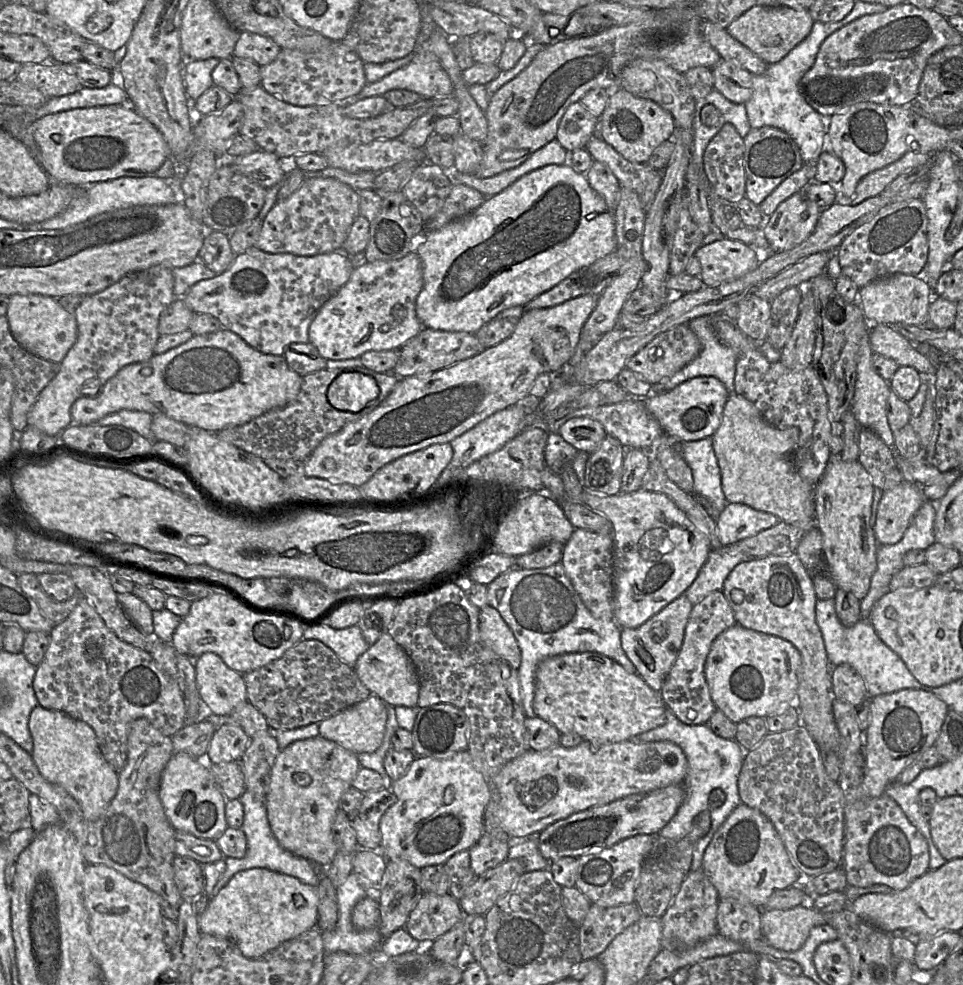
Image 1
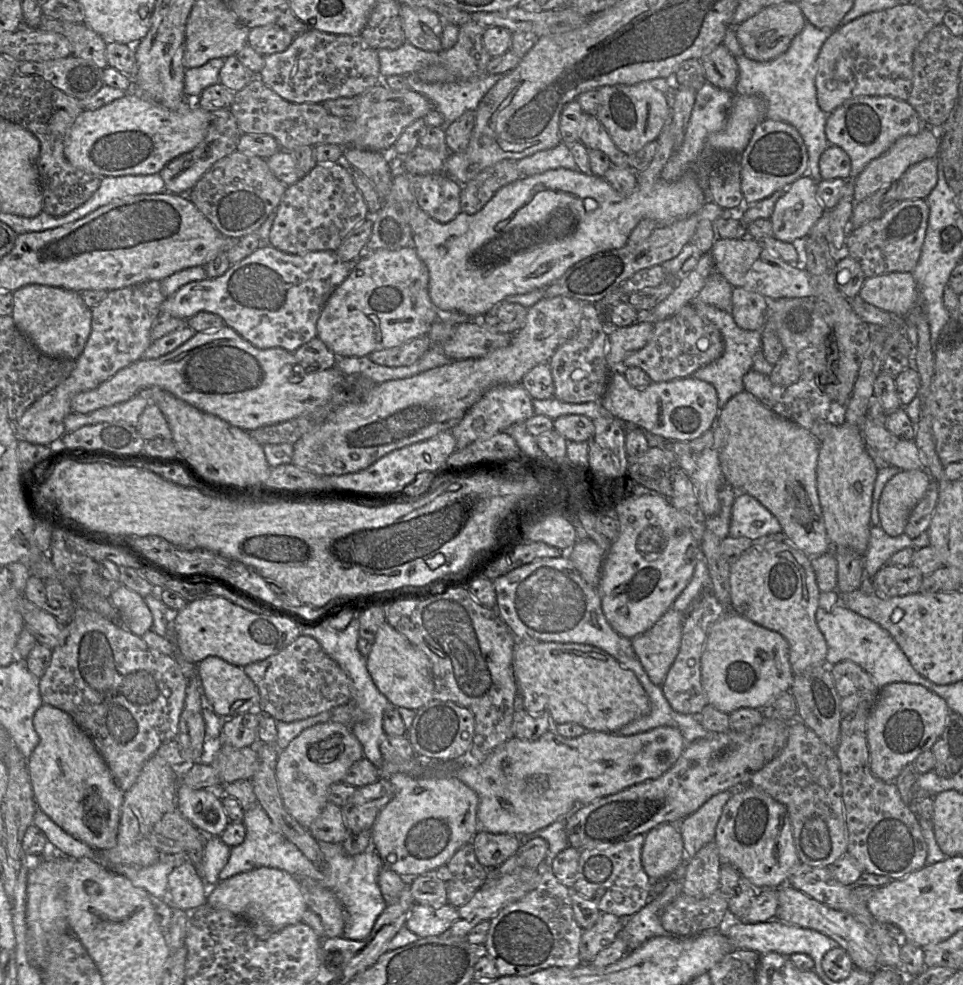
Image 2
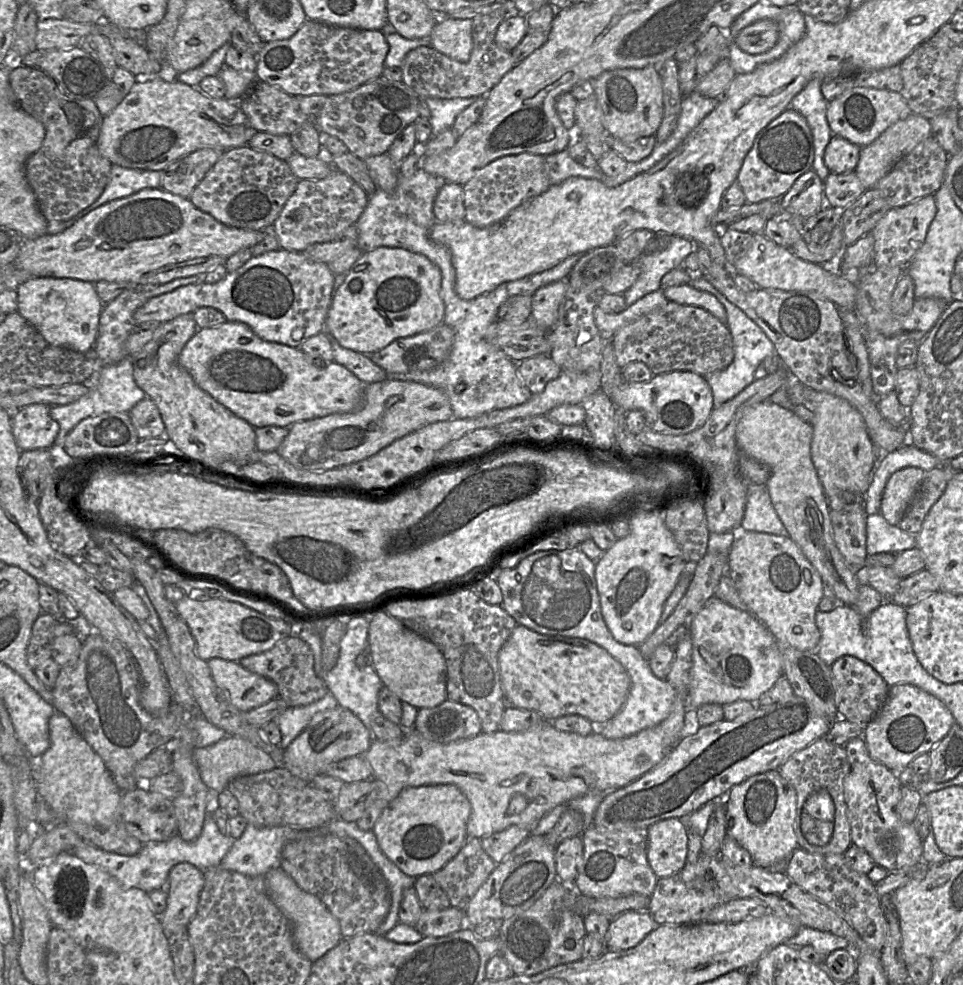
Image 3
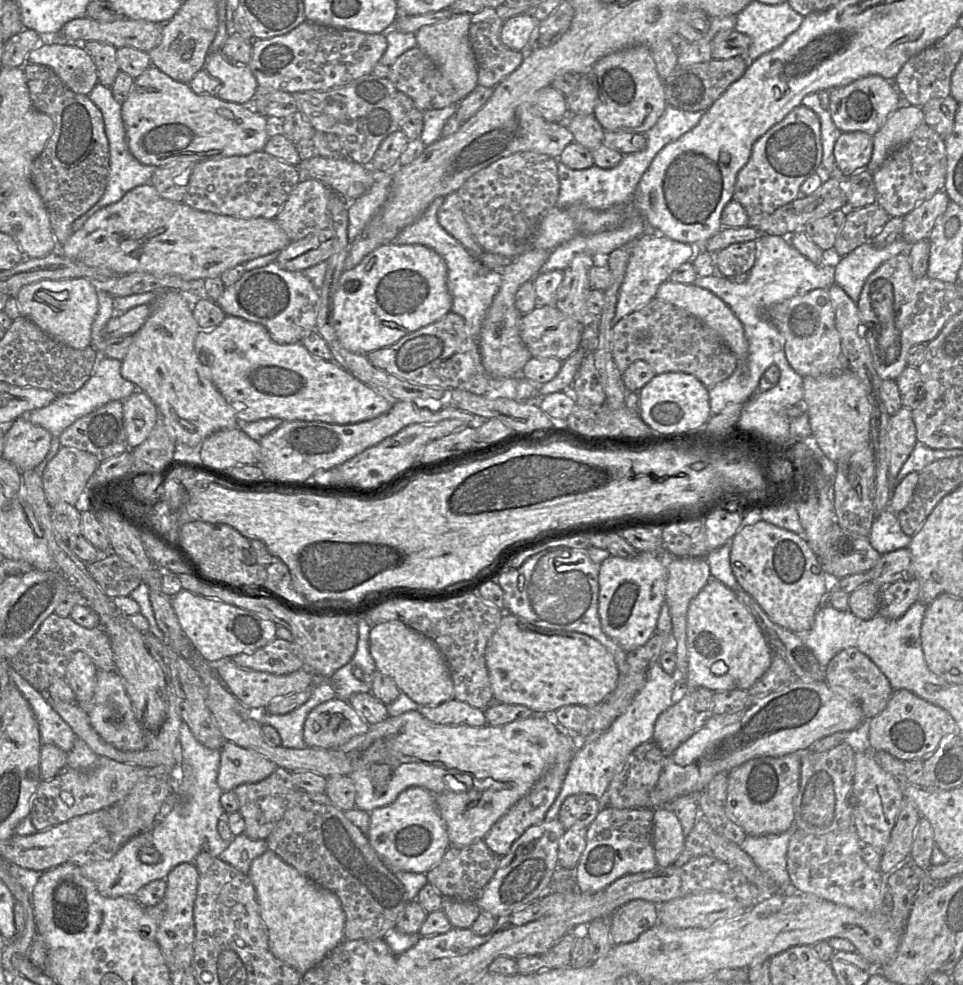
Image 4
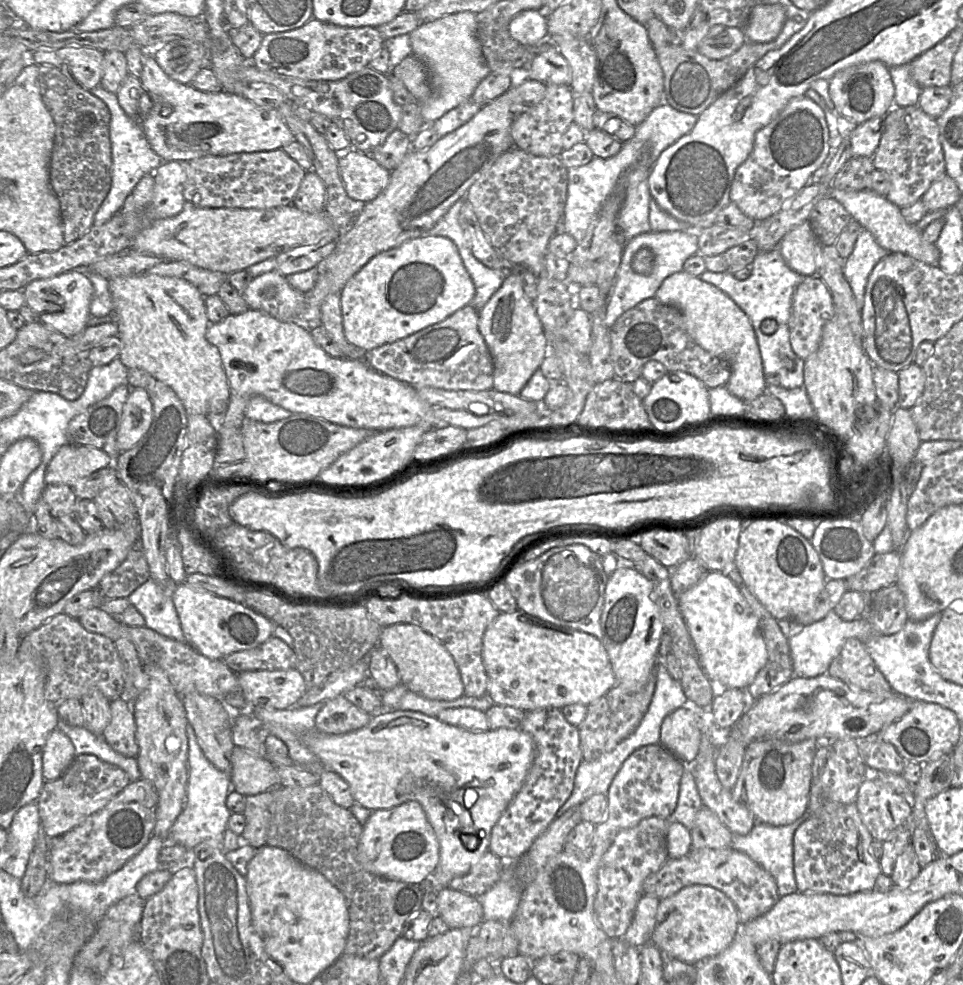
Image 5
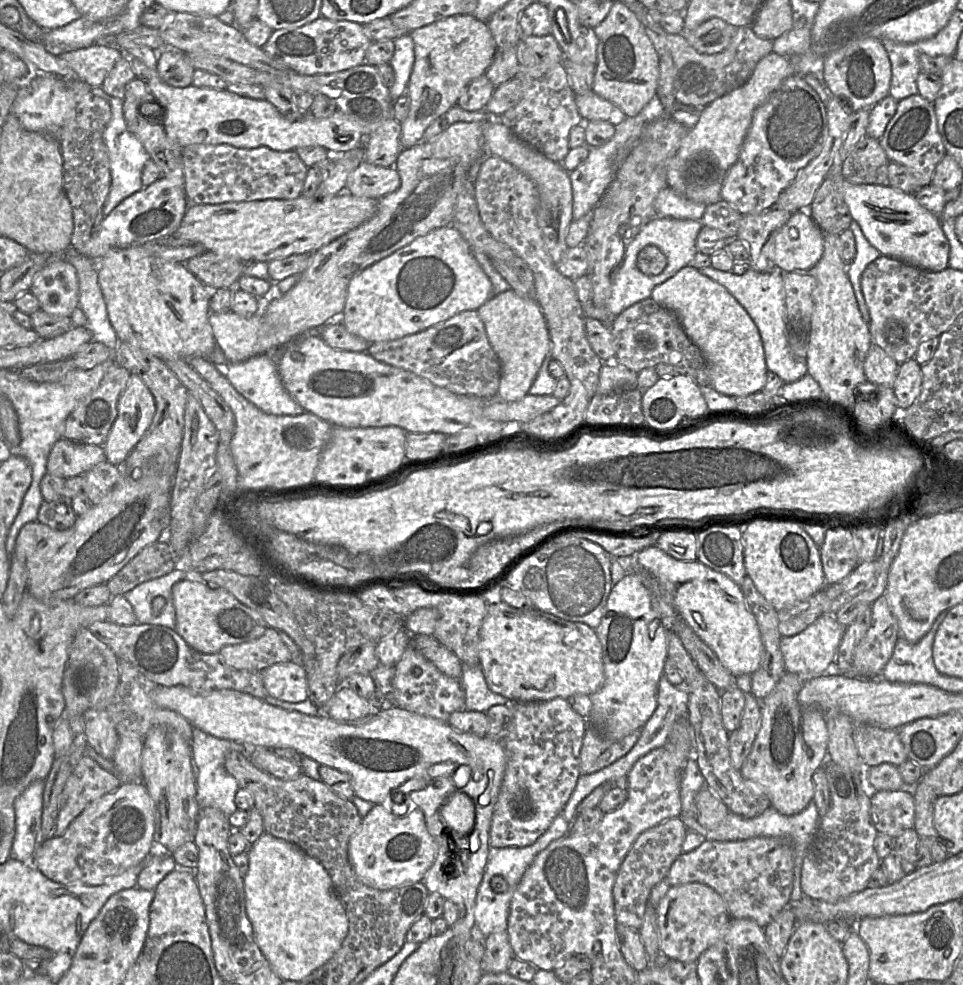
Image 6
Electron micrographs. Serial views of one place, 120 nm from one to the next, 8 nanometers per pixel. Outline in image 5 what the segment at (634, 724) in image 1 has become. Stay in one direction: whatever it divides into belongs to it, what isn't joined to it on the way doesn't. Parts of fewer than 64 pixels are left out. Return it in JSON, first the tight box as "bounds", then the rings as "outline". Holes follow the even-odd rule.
{"bounds":[482,609,616,711],"outline":[[[519,609],[500,612],[487,627],[482,660],[488,677],[487,694],[495,705],[534,711],[570,704],[590,705],[616,684],[605,647],[597,637],[557,626]]]}

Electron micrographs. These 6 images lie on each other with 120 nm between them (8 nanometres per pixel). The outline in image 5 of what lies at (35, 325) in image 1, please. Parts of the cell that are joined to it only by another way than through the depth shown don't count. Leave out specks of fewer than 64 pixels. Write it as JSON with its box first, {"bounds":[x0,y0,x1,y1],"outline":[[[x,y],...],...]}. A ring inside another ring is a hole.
{"bounds":[22,270,94,337],"outline":[[[70,270],[54,277],[37,279],[27,284],[22,292],[25,305],[38,315],[41,322],[50,325],[62,335],[73,337],[87,327],[94,288],[86,273]]]}

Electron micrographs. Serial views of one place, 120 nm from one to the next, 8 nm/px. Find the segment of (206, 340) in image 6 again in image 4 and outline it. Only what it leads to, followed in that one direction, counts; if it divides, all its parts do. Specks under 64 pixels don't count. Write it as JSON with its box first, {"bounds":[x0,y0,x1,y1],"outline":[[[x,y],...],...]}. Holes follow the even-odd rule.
{"bounds":[122,290,241,447],"outline":[[[166,290],[161,292],[151,305],[151,314],[133,334],[129,351],[122,361],[122,376],[150,397],[166,424],[173,428],[179,444],[198,447],[216,431],[241,428],[235,410],[216,388],[211,380],[209,367],[201,362],[195,350],[194,342],[200,328],[194,319],[190,299],[179,291]]]}

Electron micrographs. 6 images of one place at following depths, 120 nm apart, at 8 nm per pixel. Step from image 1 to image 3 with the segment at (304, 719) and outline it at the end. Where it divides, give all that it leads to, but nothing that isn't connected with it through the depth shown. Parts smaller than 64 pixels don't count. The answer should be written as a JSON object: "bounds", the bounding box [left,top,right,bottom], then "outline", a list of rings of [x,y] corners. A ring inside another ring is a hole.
{"bounds":[238,635,328,707],"outline":[[[296,635],[277,642],[271,649],[249,655],[238,661],[245,669],[261,675],[276,684],[281,698],[288,707],[305,706],[322,699],[328,688],[324,679],[314,670],[314,656],[309,645]]]}

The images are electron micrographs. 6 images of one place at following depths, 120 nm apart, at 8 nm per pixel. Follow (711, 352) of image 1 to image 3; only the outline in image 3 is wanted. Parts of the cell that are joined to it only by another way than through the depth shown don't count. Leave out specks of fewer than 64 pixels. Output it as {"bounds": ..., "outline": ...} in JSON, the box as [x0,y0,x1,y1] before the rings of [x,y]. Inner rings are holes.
{"bounds":[689,277,777,408],"outline":[[[694,277],[689,284],[696,290],[713,295],[724,307],[727,314],[726,325],[730,331],[734,346],[733,361],[725,369],[708,373],[703,376],[712,390],[713,407],[717,408],[752,383],[755,380],[754,372],[758,365],[762,363],[767,356],[773,355],[777,352],[774,344],[770,341],[765,332],[739,307],[731,303],[725,296],[718,292],[706,278]]]}

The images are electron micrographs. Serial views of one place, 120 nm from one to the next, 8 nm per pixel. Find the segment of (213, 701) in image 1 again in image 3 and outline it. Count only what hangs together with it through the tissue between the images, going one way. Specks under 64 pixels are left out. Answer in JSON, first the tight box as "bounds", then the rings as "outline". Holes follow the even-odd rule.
{"bounds":[207,658,279,712],"outline":[[[212,658],[207,664],[216,686],[240,712],[247,712],[279,696],[275,683],[245,669],[239,662]]]}

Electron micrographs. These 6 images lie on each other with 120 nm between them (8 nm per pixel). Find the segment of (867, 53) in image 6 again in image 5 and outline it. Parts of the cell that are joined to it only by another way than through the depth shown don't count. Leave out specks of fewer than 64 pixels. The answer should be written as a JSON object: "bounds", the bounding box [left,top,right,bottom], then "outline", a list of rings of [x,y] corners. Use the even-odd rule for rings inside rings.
{"bounds":[828,61,895,126],"outline":[[[881,61],[848,67],[836,73],[828,82],[830,98],[843,124],[858,126],[871,118],[884,117],[893,107],[895,87],[889,67]]]}

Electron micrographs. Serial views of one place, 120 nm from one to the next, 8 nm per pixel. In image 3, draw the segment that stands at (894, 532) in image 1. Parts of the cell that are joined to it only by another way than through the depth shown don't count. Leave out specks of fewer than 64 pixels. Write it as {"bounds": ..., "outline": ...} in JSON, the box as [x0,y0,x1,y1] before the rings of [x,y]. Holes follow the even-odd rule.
{"bounds":[879,467,924,526],"outline":[[[906,467],[891,475],[883,491],[879,512],[889,524],[899,526],[924,480],[924,474],[920,468]]]}

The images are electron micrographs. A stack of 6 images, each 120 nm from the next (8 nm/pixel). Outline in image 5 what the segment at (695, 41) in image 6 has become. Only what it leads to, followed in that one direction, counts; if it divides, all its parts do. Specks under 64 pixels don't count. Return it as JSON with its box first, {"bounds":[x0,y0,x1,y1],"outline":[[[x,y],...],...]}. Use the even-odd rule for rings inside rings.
{"bounds":[697,25,746,60],"outline":[[[714,25],[699,43],[697,52],[709,59],[720,60],[732,55],[746,41],[742,28]]]}

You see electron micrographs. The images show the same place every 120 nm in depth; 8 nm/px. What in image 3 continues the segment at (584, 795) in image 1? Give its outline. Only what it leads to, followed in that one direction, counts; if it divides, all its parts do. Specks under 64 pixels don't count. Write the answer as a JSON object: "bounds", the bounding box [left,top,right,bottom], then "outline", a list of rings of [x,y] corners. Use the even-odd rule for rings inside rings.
{"bounds":[355,690,687,839],"outline":[[[687,690],[675,691],[670,712],[659,724],[618,739],[605,738],[596,731],[585,736],[560,731],[549,721],[540,721],[522,732],[501,730],[493,733],[480,732],[473,738],[450,743],[430,741],[415,730],[407,730],[400,744],[373,740],[363,756],[372,769],[371,778],[376,784],[376,800],[355,823],[361,830],[372,830],[383,809],[406,787],[451,784],[456,786],[471,804],[471,813],[466,824],[467,836],[482,839],[512,825],[532,831],[540,819],[556,806],[590,792],[601,793],[604,796],[607,792],[637,780],[661,764],[681,739],[681,730],[685,726],[685,712]]]}

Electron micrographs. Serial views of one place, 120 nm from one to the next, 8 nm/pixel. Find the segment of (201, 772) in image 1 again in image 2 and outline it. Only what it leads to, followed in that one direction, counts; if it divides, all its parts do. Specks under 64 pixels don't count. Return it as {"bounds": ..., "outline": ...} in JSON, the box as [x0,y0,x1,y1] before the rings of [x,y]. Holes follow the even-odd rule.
{"bounds":[176,784,229,836],"outline":[[[182,784],[176,790],[176,809],[208,836],[220,836],[229,823],[218,791],[193,789]]]}

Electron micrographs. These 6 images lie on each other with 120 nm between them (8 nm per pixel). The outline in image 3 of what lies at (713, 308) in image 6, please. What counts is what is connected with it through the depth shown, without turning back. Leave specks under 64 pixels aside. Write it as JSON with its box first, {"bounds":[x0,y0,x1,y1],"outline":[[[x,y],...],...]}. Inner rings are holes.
{"bounds":[663,284,727,325],"outline":[[[690,284],[669,287],[663,290],[669,302],[703,308],[726,325],[727,314],[721,303],[711,294],[694,289]]]}

